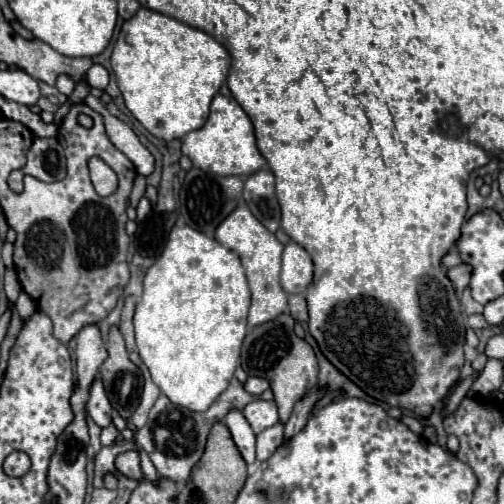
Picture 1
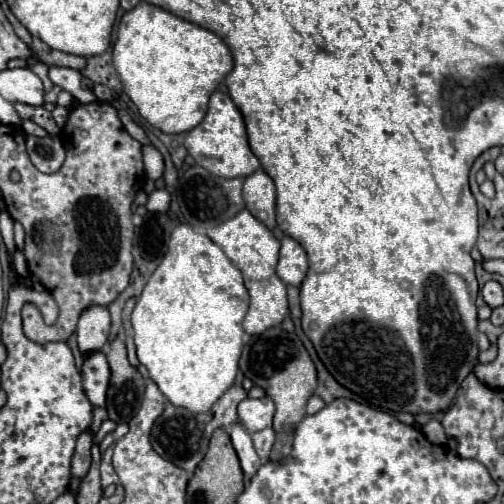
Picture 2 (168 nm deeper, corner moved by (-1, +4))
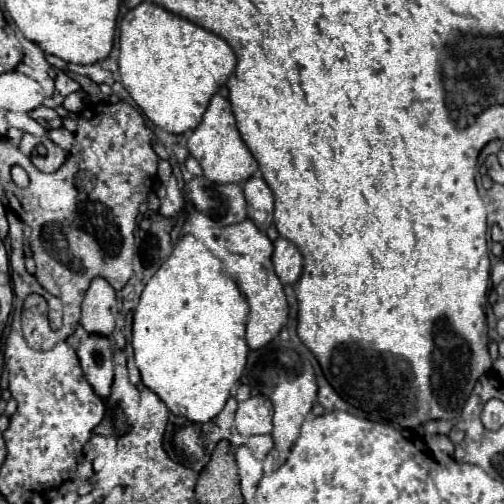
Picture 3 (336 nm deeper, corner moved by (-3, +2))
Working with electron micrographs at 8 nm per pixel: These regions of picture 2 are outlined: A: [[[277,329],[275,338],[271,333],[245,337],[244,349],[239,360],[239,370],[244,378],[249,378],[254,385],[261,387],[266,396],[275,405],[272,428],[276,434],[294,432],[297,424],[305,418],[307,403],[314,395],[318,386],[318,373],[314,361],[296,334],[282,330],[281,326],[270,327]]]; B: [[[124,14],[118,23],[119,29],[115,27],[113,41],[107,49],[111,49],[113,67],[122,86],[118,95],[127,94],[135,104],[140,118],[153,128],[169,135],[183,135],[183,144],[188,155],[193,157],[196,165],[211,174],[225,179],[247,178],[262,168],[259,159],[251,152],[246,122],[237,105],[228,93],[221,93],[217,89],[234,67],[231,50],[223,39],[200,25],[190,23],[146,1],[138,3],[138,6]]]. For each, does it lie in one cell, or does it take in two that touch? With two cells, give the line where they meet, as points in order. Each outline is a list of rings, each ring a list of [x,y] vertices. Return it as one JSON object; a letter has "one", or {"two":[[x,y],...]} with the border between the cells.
{"A":"one","B":{"two":[[217,89],[208,98],[207,110],[204,116],[193,128],[190,128],[183,135]]}}

